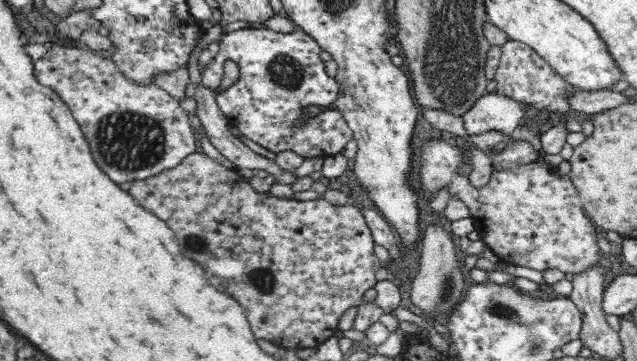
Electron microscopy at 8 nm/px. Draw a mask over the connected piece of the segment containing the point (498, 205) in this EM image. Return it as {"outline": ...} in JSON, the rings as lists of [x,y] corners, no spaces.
{"outline":[[[428,140],[424,142],[423,145],[423,161],[421,162],[421,190],[425,192],[425,196],[434,196],[439,193],[444,187],[449,187],[449,191],[451,195],[458,196],[470,210],[470,216],[474,219],[474,226],[481,233],[484,238],[486,246],[488,246],[499,258],[501,261],[505,263],[513,263],[525,266],[525,268],[533,268],[533,270],[547,270],[547,268],[557,268],[557,270],[561,270],[568,277],[573,274],[578,274],[579,272],[583,272],[583,270],[587,270],[591,264],[595,264],[597,260],[599,260],[599,251],[604,248],[604,238],[601,234],[601,231],[597,228],[594,222],[585,214],[585,209],[583,208],[583,203],[581,203],[581,199],[579,195],[577,195],[577,191],[574,188],[574,184],[571,183],[571,179],[569,177],[565,177],[562,179],[557,178],[555,175],[555,169],[549,168],[545,160],[538,156],[537,153],[533,151],[531,144],[529,142],[520,141],[517,144],[509,143],[503,152],[499,152],[499,154],[491,155],[492,160],[492,175],[490,176],[490,182],[487,186],[483,186],[481,190],[477,190],[477,188],[473,188],[471,184],[469,184],[469,178],[464,175],[459,175],[457,170],[459,170],[459,164],[461,164],[461,149],[456,146],[451,146],[449,143],[445,143],[445,141],[439,140]]]}

